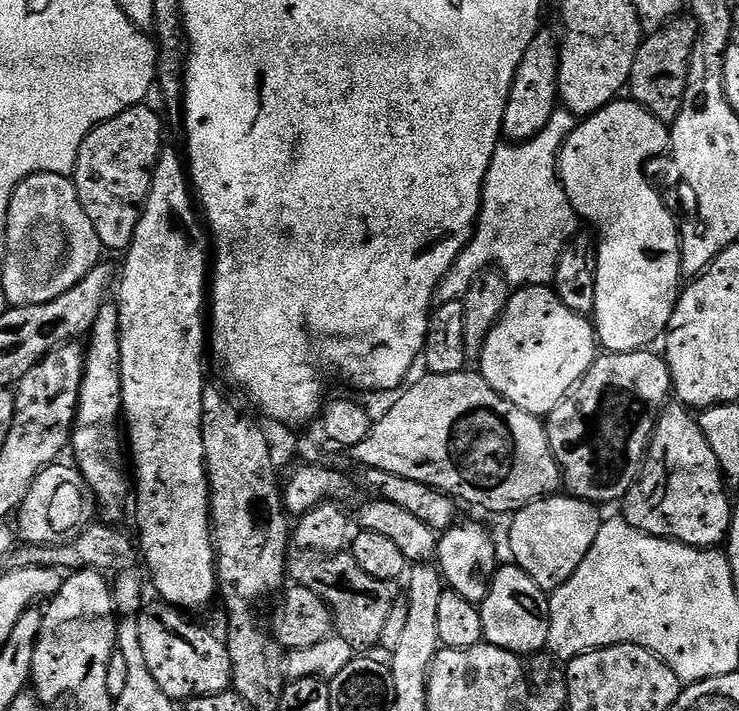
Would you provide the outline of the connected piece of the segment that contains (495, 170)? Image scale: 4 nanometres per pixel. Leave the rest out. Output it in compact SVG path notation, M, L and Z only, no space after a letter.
M558 110L550 118L550 122L533 140L519 142L502 142L496 147L494 158L490 162L490 170L486 174L486 182L482 190L480 217L476 220L476 231L472 241L465 246L462 254L450 266L450 270L440 279L438 289L439 303L459 300L468 293L474 278L482 272L498 266L512 286L548 286L555 281L558 258L565 244L577 235L578 217L574 206L566 198L564 184L560 181L559 155L564 141L576 128L577 117L567 110Z

